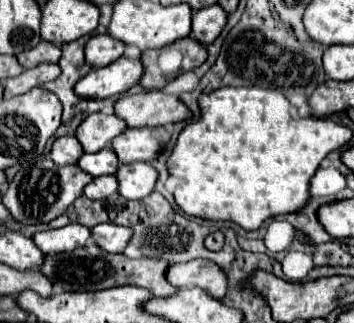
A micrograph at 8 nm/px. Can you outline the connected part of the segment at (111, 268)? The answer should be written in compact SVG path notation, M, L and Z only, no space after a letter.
M90 238L84 248L76 248L72 252L64 254L52 254L46 256L46 262L40 266L40 270L52 280L54 292L94 292L94 290L106 290L114 286L140 286L148 288L152 294L160 296L172 296L178 288L174 288L166 280L168 262L158 258L128 258L124 254L108 254L96 246L96 242Z

